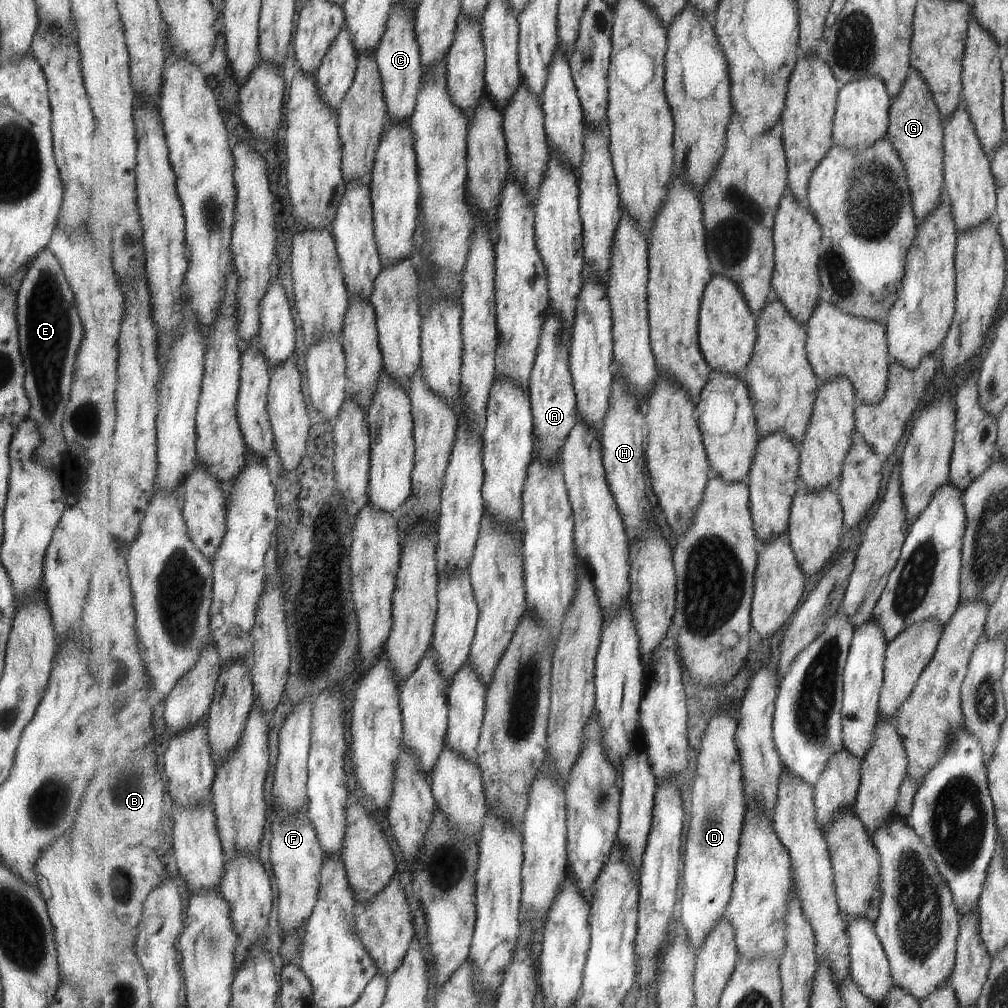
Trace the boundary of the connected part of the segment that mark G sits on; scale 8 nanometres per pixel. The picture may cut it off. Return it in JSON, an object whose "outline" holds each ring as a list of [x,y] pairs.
{"outline":[[[913,70],[902,84],[897,96],[891,97],[889,140],[895,140],[895,148],[899,148],[899,156],[903,156],[903,164],[907,164],[907,180],[911,180],[912,212],[916,224],[922,223],[939,206],[941,194],[941,126],[939,114],[929,86]]]}

